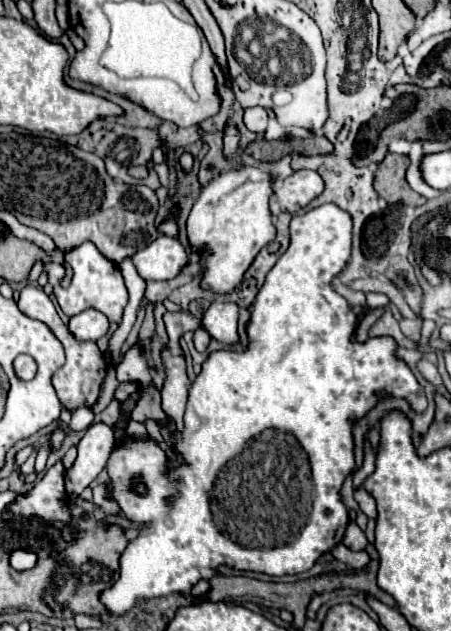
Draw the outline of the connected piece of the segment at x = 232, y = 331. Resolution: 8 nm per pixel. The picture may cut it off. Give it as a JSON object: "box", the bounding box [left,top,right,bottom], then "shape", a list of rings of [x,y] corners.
{"box":[202,301,238,345],"shape":[[[214,301],[202,315],[202,327],[224,345],[236,345],[238,337],[238,307],[234,303]]]}

